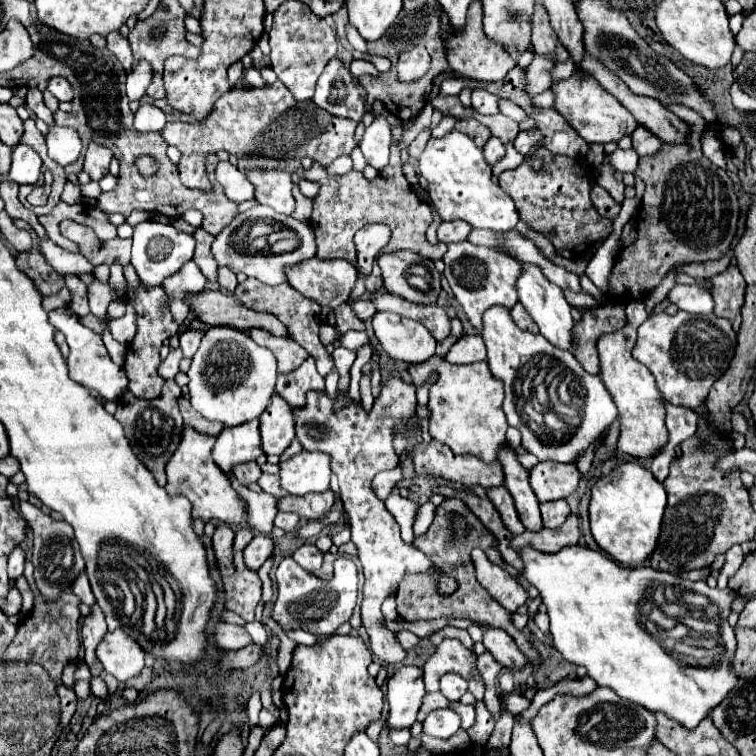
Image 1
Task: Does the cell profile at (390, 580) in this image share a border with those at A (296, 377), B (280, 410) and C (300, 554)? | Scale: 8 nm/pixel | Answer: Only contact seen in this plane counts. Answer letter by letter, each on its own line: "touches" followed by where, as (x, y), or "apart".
A: touches (305, 397)
B: touches (294, 423)
C: apart

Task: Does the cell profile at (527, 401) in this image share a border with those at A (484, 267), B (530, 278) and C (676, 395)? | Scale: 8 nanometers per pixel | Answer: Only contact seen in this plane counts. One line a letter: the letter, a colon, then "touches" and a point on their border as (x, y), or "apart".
A: touches (491, 307)
B: touches (551, 343)
C: apart

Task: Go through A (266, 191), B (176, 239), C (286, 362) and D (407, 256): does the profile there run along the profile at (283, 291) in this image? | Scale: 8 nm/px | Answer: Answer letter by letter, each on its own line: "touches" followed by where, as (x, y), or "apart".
A: apart
B: apart
C: touches (299, 344)
D: apart

